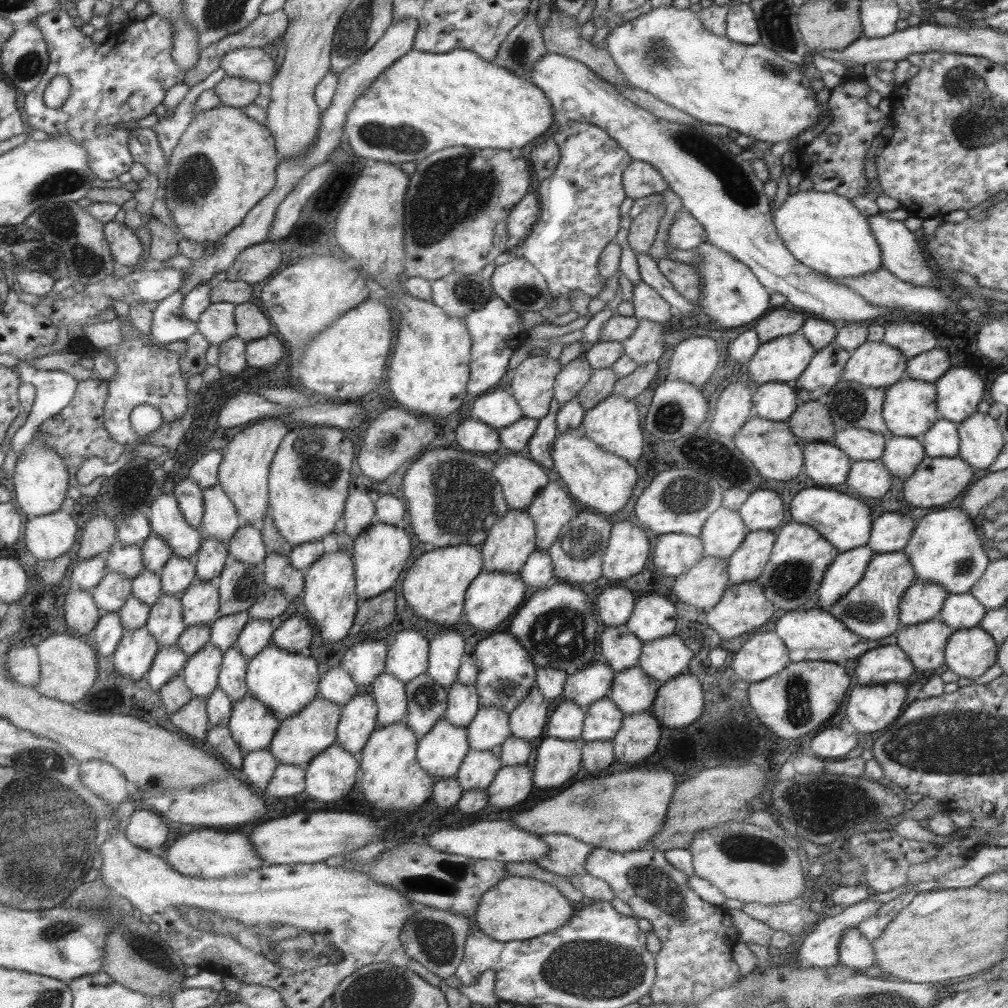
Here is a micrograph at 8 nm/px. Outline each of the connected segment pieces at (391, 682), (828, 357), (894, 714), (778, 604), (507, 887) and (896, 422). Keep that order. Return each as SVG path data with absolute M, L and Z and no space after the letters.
M385 670L372 682L370 693L377 704L378 726L407 720L406 686L402 680Z
M834 341L817 350L804 372L793 382L800 402L817 400L842 379L843 368L850 355Z
M902 683L854 686L846 720L856 728L855 734L871 734L888 729L902 714L907 690Z
M790 522L778 532L770 560L757 579L775 609L796 610L804 606L810 598L816 597L826 569L839 553L838 548L814 527Z
M506 876L482 895L471 919L473 926L490 938L508 942L552 932L566 924L574 911L574 902L568 900L557 886L535 878Z
M900 379L886 389L882 416L892 435L920 437L940 418L937 410L937 386L922 379Z

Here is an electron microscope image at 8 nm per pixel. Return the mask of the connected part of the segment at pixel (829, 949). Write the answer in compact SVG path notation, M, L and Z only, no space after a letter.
M867 899L854 903L852 906L847 906L842 913L835 916L822 917L816 924L814 924L799 945L799 950L794 957L797 966L802 966L803 968L810 968L811 966L814 968L830 968L831 966L836 966L839 963L838 943L842 938L842 933L847 928L857 928L858 924L862 922L862 919L872 916L876 912L879 904L880 902L868 901Z

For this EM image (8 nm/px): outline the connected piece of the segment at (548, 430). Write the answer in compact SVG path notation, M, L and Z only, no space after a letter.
M553 399L551 402L549 413L544 418L539 418L539 423L534 433L530 438L528 452L530 458L543 466L553 469L554 461L551 455L553 451L553 442L556 440L556 435L559 433L557 427L557 414L561 409L559 402Z

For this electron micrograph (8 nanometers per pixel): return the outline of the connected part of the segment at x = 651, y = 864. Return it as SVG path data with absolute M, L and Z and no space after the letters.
M594 847L585 858L585 872L607 882L615 897L631 906L634 914L650 921L653 932L661 940L662 948L655 955L656 982L647 994L652 1002L678 1004L702 1002L717 990L728 988L742 978L740 968L732 957L733 947L739 942L739 931L733 925L731 914L722 906L702 900L687 883L687 874L674 868L665 857L665 851L649 848L628 852L616 852L610 849Z

